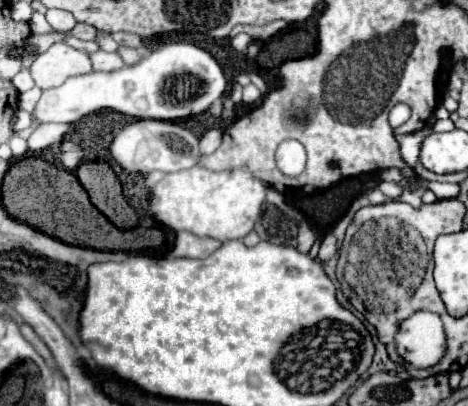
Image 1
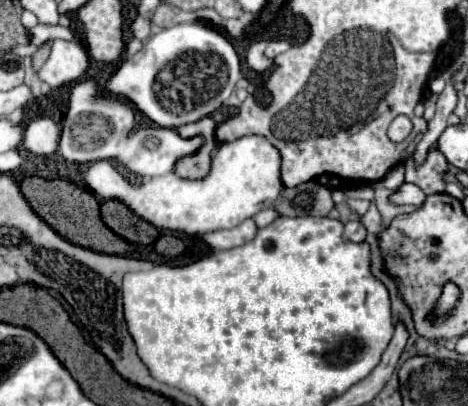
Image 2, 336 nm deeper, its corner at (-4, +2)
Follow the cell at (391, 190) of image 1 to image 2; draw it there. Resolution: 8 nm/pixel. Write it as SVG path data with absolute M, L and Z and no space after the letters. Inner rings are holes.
M402 183L400 189L394 191L392 201L398 203L398 205L416 205L416 207L420 207L426 201L426 195L420 187L416 187L412 183Z

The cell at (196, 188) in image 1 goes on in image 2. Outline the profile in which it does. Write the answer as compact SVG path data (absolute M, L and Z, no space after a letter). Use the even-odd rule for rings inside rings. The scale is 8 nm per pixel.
M246 135L230 143L222 143L212 155L210 175L204 179L182 179L172 169L166 175L152 177L148 183L128 183L110 161L94 161L86 171L86 185L100 199L118 199L138 217L156 225L158 229L180 231L186 235L210 233L216 229L232 229L240 221L254 217L264 205L278 199L280 181L280 153L260 135Z

